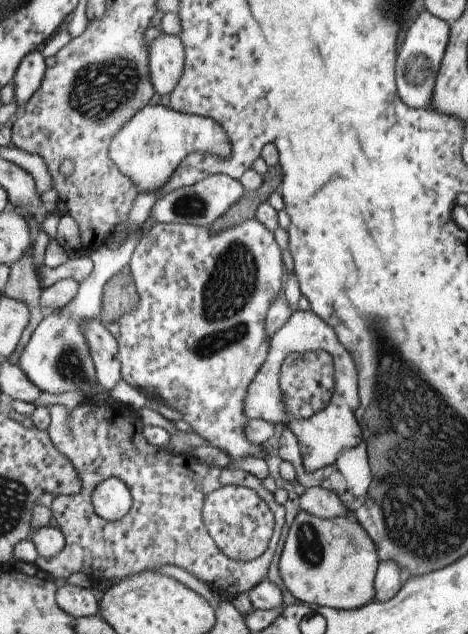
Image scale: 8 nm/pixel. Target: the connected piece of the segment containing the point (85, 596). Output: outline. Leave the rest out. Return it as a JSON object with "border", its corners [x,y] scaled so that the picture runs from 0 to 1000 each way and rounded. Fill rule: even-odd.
{"border":[[[128,924],[118,932],[120,954],[132,965],[156,975],[192,973],[212,967],[212,953],[194,929],[171,924]]]}

